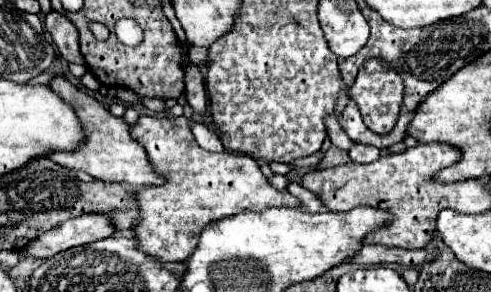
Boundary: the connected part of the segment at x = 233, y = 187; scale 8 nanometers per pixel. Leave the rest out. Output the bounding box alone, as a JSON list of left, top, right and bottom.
[132,115,300,261]

